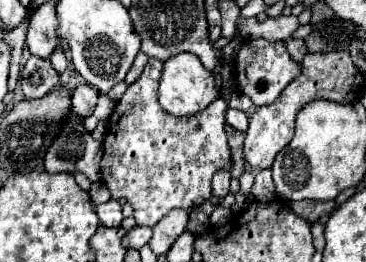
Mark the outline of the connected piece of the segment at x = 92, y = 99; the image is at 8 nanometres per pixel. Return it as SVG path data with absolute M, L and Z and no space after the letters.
M77 85L73 91L73 109L79 113L79 117L89 117L95 111L97 105L97 91L89 85Z

